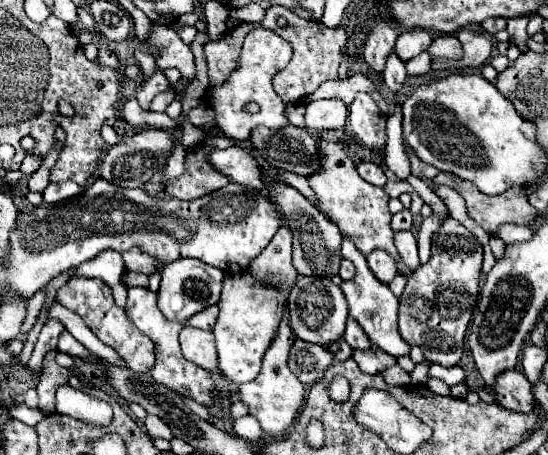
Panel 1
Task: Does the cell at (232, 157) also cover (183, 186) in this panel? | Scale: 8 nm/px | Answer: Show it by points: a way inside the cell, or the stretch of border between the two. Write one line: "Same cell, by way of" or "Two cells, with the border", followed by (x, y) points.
Two cells, with the border (216, 149), (213, 153), (210, 153), (210, 163), (219, 172), (221, 172), (222, 175), (228, 176), (232, 181)

